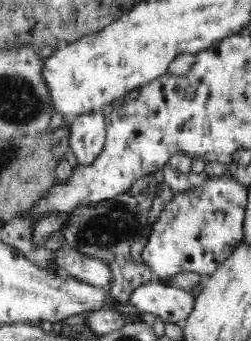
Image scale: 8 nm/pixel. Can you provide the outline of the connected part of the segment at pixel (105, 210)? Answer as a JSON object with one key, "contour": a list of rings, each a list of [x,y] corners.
{"contour":[[[154,174],[145,175],[132,184],[121,196],[76,208],[59,231],[62,243],[84,255],[102,260],[110,268],[110,283],[106,289],[118,301],[129,303],[131,290],[151,277],[139,259],[139,251],[146,245],[149,210],[158,183]]]}

